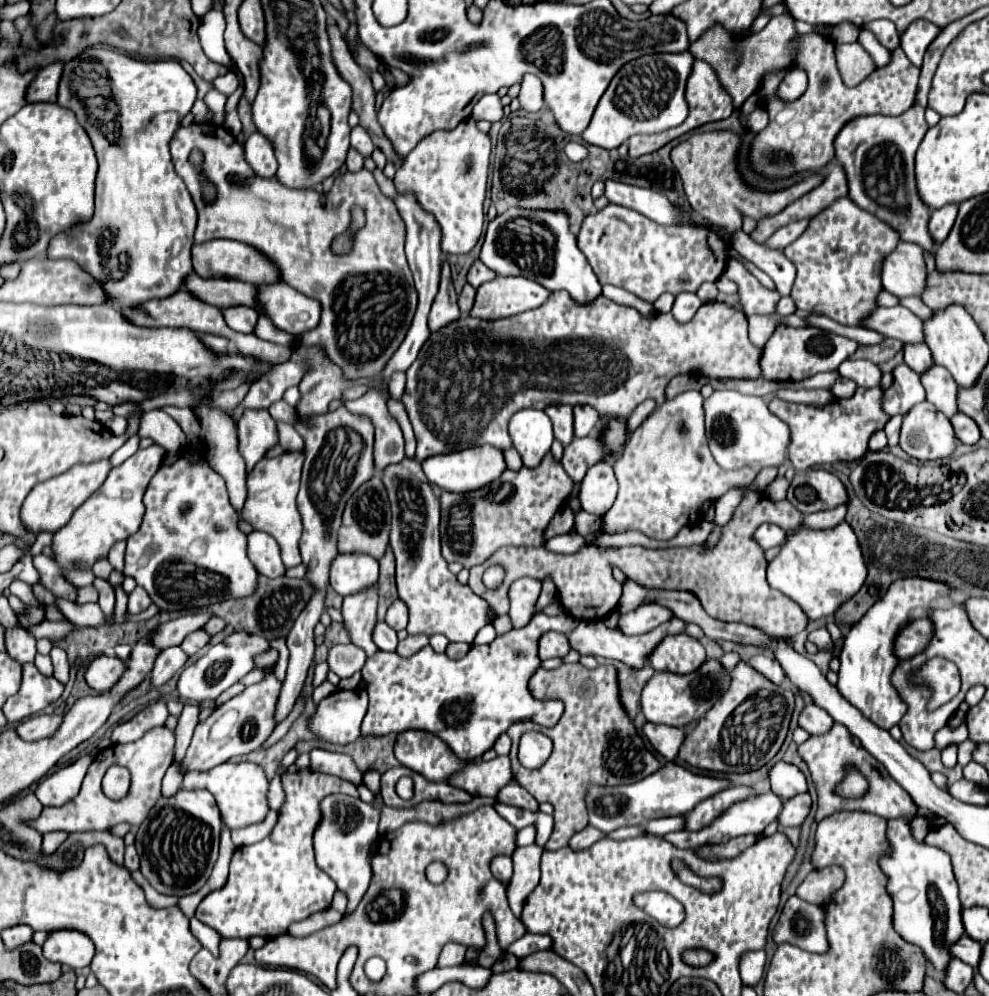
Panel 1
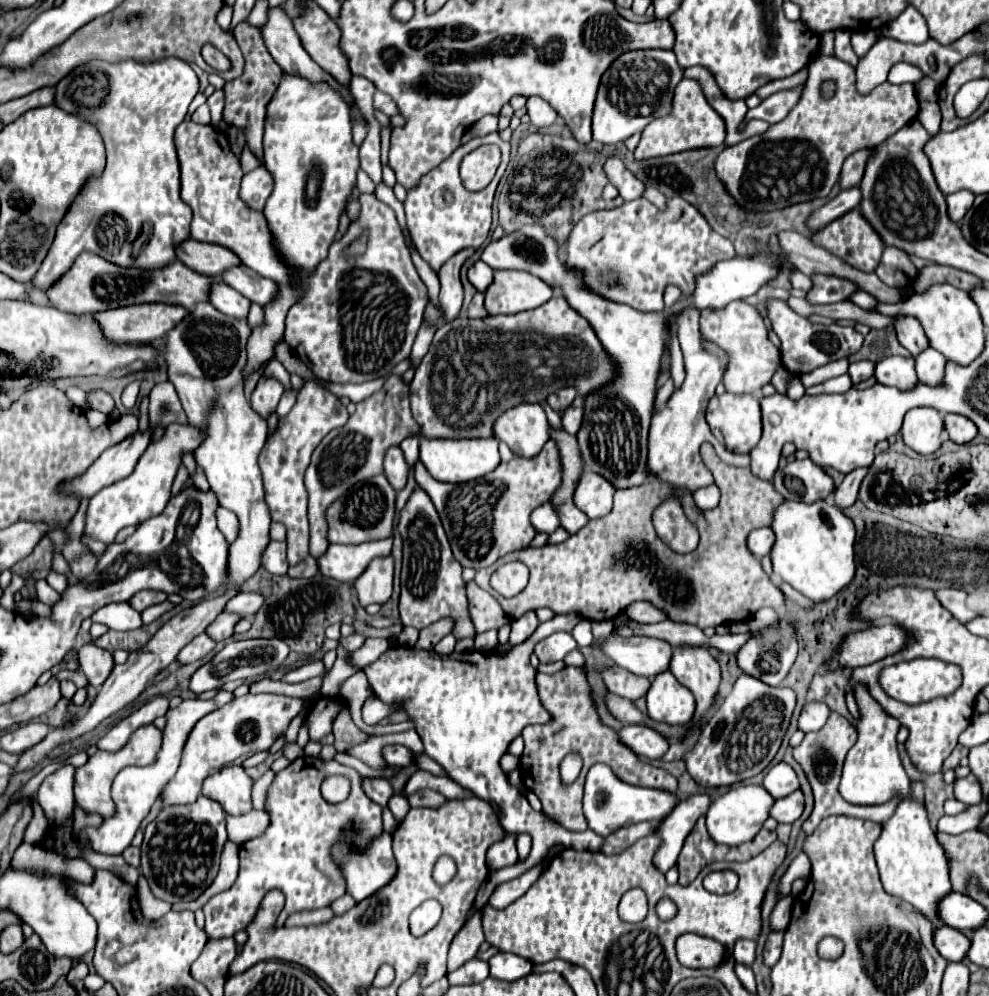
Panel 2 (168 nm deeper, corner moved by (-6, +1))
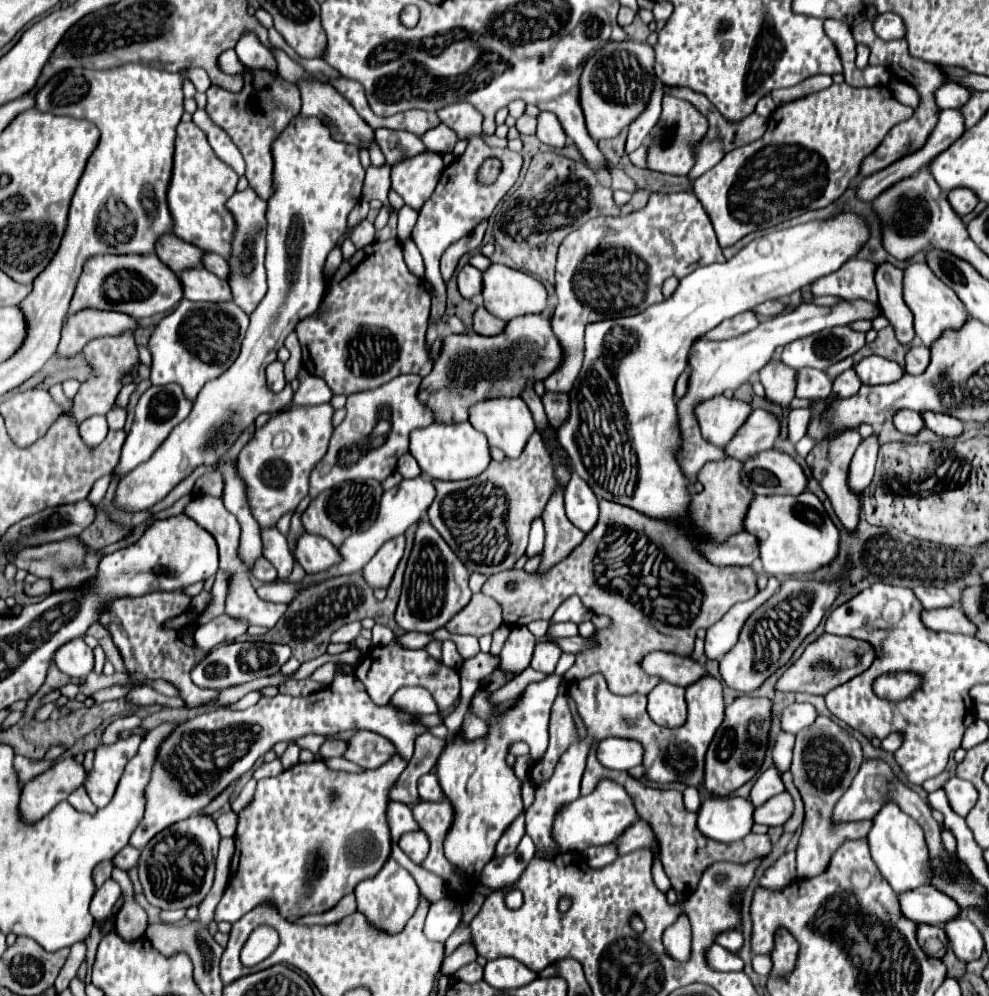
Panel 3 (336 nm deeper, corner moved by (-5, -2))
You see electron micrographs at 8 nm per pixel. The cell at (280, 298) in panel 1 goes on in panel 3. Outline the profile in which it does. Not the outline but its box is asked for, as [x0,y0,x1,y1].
[201,251,227,279]

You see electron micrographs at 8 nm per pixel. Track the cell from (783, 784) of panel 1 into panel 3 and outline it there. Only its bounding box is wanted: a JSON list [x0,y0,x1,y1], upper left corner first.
[749,767,785,807]

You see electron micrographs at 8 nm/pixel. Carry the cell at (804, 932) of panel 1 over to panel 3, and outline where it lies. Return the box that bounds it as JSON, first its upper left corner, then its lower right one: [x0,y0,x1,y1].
[753,955,771,975]

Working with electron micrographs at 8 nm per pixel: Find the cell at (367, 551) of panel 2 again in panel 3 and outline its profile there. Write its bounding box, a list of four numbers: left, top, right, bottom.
[293,531,339,573]

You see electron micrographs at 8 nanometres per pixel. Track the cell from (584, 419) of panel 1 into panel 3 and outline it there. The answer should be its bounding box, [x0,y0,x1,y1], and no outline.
[543,391,569,427]

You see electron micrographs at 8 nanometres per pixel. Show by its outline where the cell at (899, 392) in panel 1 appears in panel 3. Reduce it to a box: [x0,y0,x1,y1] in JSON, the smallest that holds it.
[853,357,905,385]

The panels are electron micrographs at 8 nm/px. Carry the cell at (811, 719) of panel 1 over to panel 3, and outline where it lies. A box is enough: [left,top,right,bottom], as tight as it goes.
[781,703,817,733]

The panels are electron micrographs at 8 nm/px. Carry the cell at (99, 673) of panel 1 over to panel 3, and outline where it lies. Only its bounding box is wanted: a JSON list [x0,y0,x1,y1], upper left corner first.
[53,639,93,677]

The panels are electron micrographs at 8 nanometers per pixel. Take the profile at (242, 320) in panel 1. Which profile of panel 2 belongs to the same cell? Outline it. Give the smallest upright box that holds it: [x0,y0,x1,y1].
[210,284,250,320]

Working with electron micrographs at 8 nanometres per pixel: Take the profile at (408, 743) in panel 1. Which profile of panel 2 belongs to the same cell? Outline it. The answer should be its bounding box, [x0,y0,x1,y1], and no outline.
[384,746,414,766]

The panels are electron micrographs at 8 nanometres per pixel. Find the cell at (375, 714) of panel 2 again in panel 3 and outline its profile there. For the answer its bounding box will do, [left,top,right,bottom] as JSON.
[391,687,437,715]

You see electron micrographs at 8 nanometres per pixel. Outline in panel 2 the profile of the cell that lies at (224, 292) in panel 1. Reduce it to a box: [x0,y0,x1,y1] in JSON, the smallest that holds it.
[46,252,222,314]

